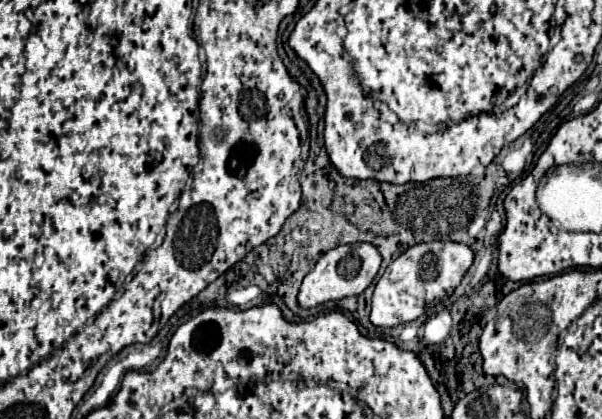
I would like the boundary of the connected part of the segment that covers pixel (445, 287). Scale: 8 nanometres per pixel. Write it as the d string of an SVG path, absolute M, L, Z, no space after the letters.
M422 242L410 246L404 254L400 254L382 274L374 288L372 296L372 312L370 322L374 326L394 328L404 322L412 322L432 306L440 304L448 298L456 286L462 282L464 274L472 266L474 252L470 246L460 242Z

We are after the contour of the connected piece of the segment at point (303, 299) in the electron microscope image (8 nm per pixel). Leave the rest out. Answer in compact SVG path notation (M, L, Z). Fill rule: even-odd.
M354 242L354 244L338 246L326 252L302 282L302 288L298 294L300 306L312 308L312 306L318 306L330 300L340 300L340 298L362 294L372 284L374 276L378 274L380 262L382 262L380 252L370 242Z

